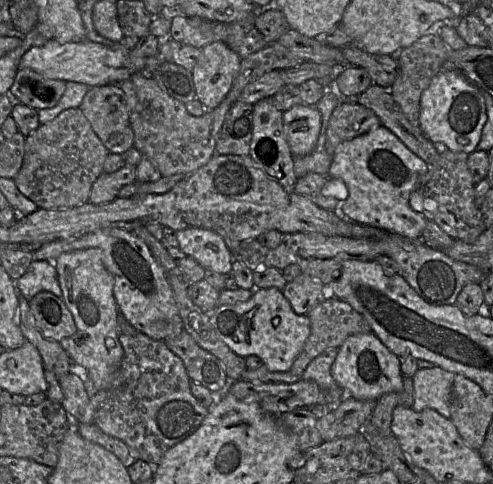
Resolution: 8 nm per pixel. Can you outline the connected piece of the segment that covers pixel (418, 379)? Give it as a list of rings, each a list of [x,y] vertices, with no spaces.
[[[439,366],[419,368],[413,375],[414,401],[416,412],[433,409],[445,418],[450,418],[450,399],[455,374]]]

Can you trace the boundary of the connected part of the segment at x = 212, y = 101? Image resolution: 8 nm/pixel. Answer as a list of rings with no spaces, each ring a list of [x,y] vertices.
[[[213,42],[201,48],[199,60],[192,70],[196,99],[207,110],[216,108],[228,94],[239,72],[241,57],[223,42]]]

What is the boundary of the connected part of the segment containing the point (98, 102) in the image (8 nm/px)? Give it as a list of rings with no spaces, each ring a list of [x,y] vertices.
[[[119,85],[90,87],[80,109],[111,154],[124,155],[134,147],[128,102]]]

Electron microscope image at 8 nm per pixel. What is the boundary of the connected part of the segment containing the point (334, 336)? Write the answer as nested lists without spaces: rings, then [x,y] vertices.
[[[326,298],[323,302],[314,307],[307,317],[310,322],[310,334],[304,347],[297,358],[294,360],[288,371],[270,371],[265,365],[257,369],[247,368],[241,380],[261,381],[263,383],[293,383],[302,378],[307,365],[320,353],[329,348],[339,348],[350,336],[356,334],[367,334],[372,332],[366,319],[354,310],[348,303],[336,298]]]

